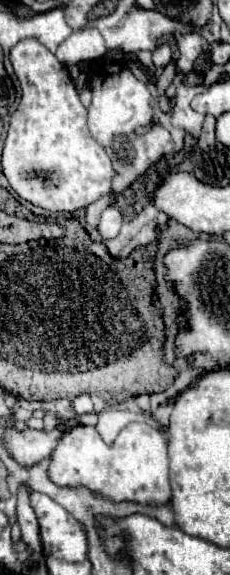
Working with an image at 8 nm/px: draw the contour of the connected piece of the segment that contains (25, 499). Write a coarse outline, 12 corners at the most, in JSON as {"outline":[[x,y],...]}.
{"outline":[[21,485],[17,503],[17,521],[21,539],[41,551],[39,523],[29,493]]}

